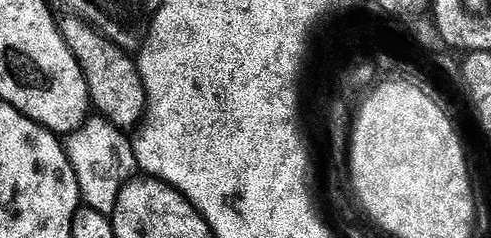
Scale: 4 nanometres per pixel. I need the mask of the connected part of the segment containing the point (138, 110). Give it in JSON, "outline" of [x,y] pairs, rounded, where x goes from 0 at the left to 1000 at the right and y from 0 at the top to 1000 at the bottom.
{"outline":[[[159,71],[141,76],[120,97],[120,130],[128,143],[132,189],[141,189],[157,273],[165,273],[177,382],[185,395],[187,454],[251,555],[281,538],[299,475],[299,395],[281,261],[257,210],[220,168],[200,118]]]}

